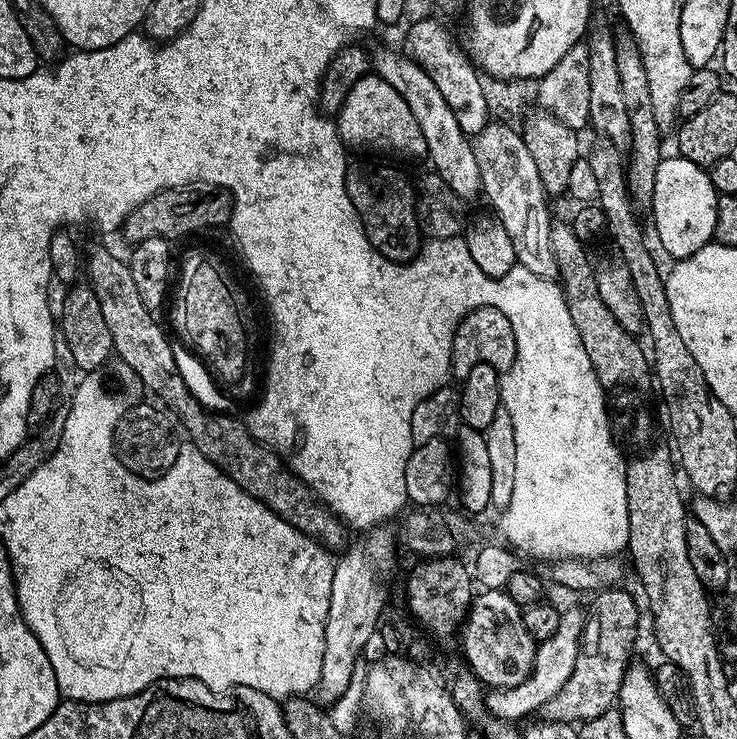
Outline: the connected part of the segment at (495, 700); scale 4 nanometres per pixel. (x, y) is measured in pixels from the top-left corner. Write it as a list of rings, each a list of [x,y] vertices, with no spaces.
[[[564,608],[560,613],[558,630],[554,638],[546,638],[536,645],[536,657],[532,672],[526,678],[526,682],[518,682],[513,688],[498,688],[487,693],[489,713],[499,717],[500,720],[520,722],[523,716],[538,708],[543,709],[549,700],[555,698],[558,690],[566,686],[570,674],[574,674],[574,662],[578,662],[578,650],[580,639],[584,633],[584,618],[586,612],[581,608]]]

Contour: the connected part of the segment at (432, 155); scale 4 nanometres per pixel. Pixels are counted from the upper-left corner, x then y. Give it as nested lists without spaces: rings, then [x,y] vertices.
[[[380,48],[373,51],[370,56],[370,64],[375,75],[381,76],[402,98],[406,98],[406,106],[414,113],[414,119],[418,121],[418,130],[422,130],[422,138],[426,138],[427,159],[432,160],[431,167],[440,173],[441,178],[462,198],[469,198],[475,192],[481,191],[480,171],[478,162],[474,158],[472,140],[461,130],[454,110],[446,102],[446,98],[419,64],[410,55],[403,51],[395,52],[392,48]]]

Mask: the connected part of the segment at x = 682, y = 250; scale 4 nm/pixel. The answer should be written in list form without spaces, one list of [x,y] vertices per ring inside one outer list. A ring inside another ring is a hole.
[[[679,154],[661,159],[654,178],[654,194],[650,211],[656,223],[656,236],[660,244],[672,255],[673,261],[685,260],[690,254],[713,243],[716,235],[716,197],[718,191],[709,173],[701,165],[685,160]]]

